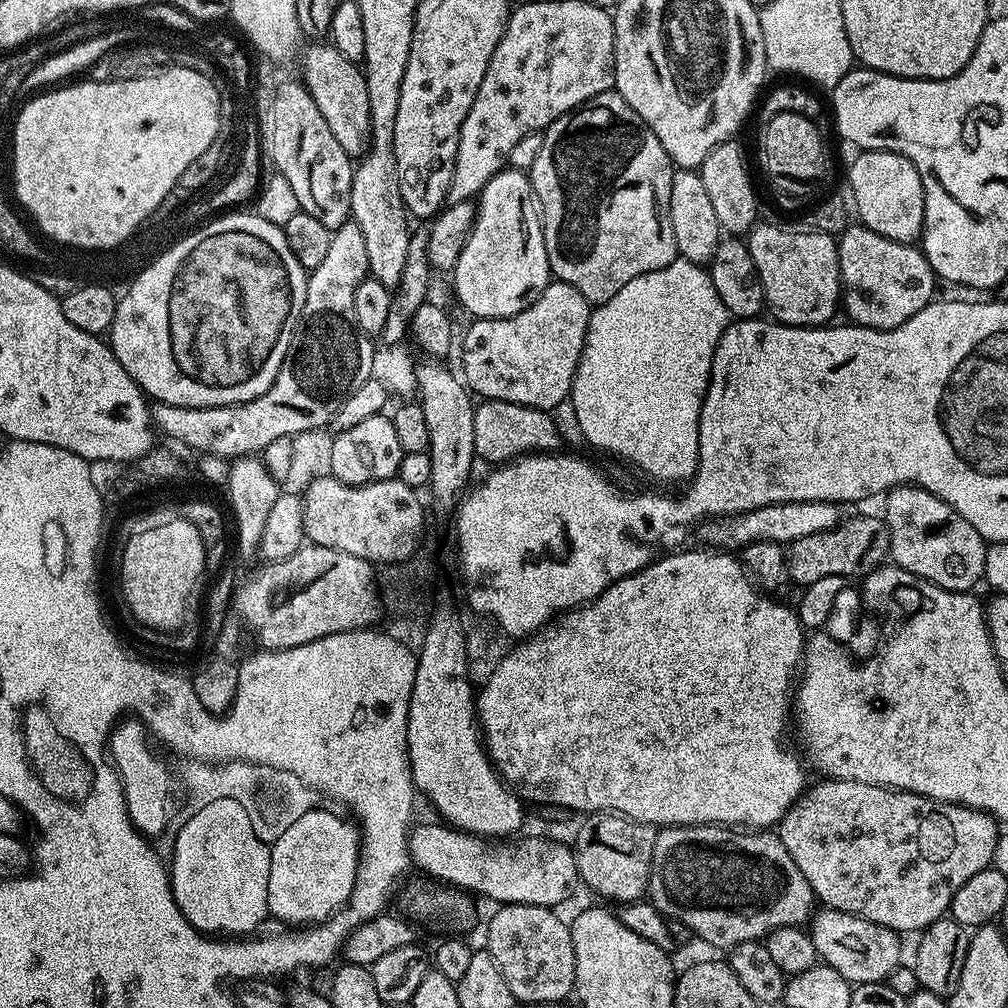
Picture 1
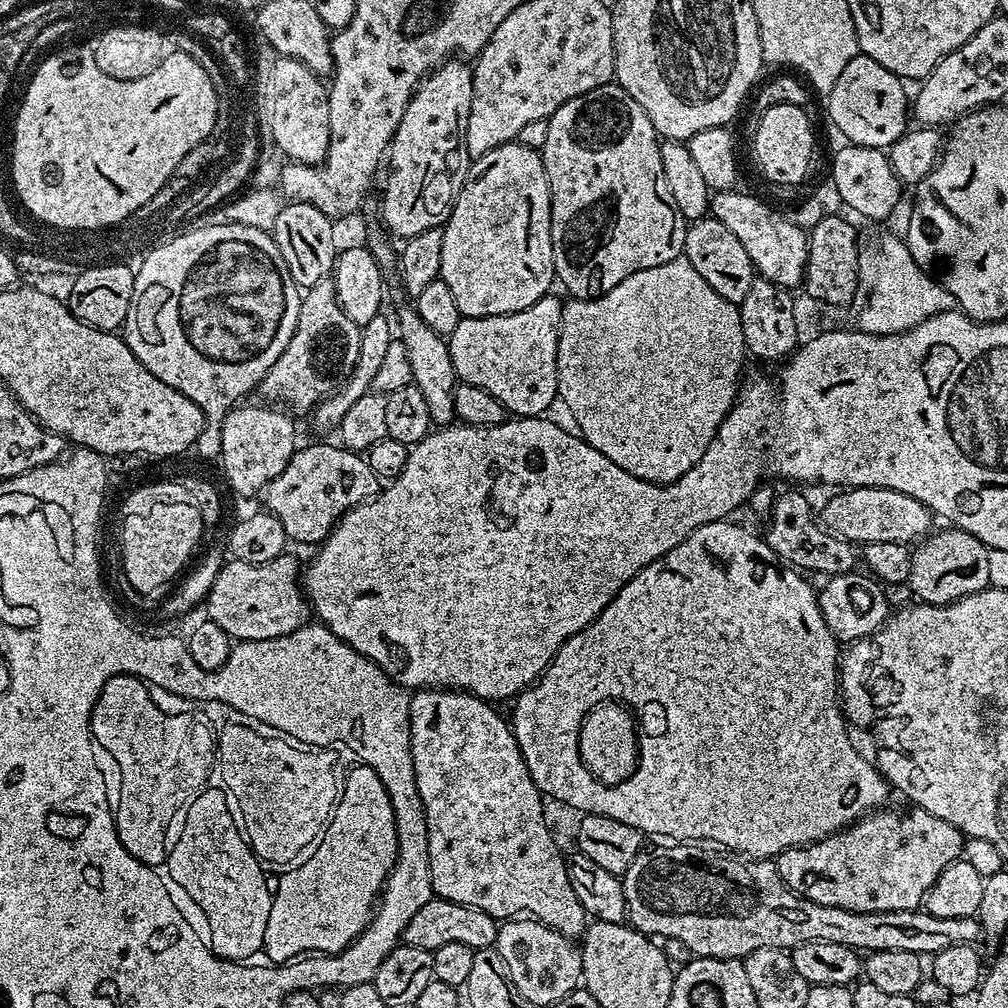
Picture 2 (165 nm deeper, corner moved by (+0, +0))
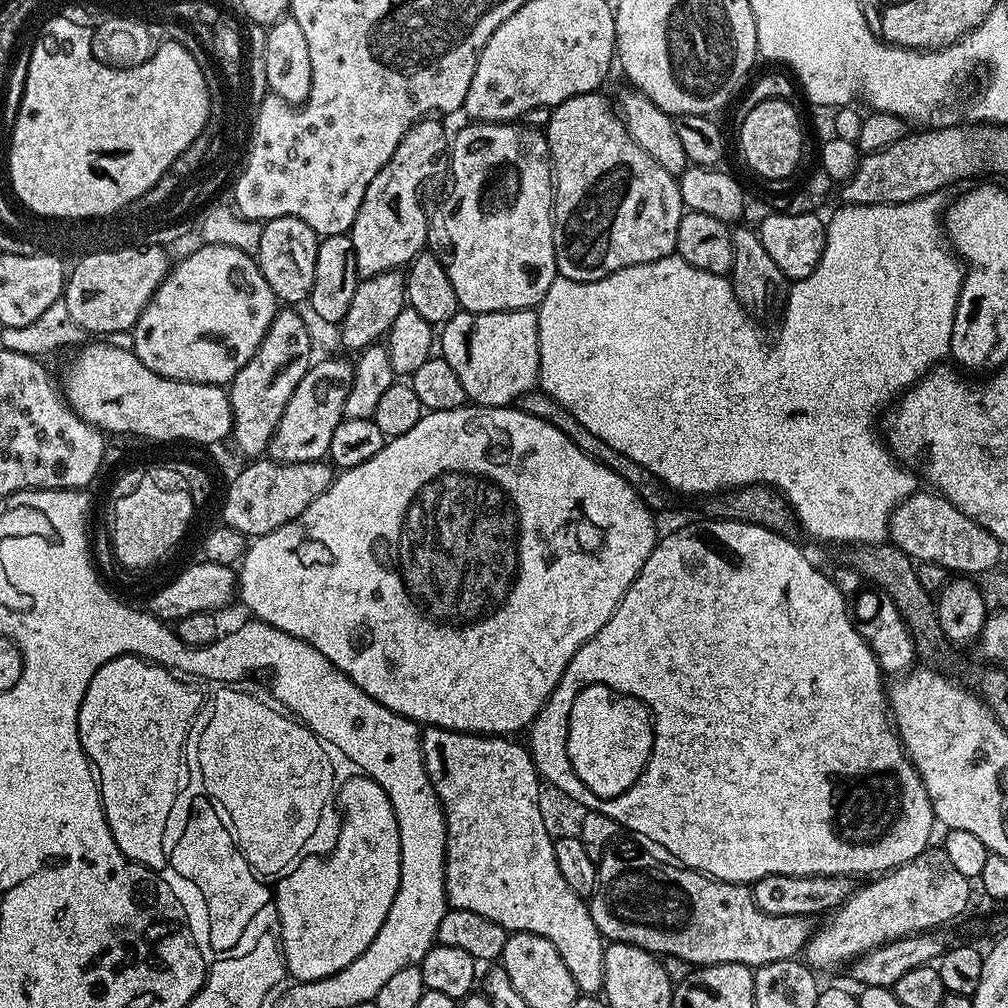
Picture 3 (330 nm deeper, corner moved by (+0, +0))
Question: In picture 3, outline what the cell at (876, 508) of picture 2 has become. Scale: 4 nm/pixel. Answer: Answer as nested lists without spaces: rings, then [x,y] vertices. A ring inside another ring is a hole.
[[[917,490],[892,512],[888,523],[888,540],[901,548],[913,561],[934,562],[949,574],[988,574],[1000,560],[1002,545],[990,530],[978,526],[962,510],[935,491]]]

